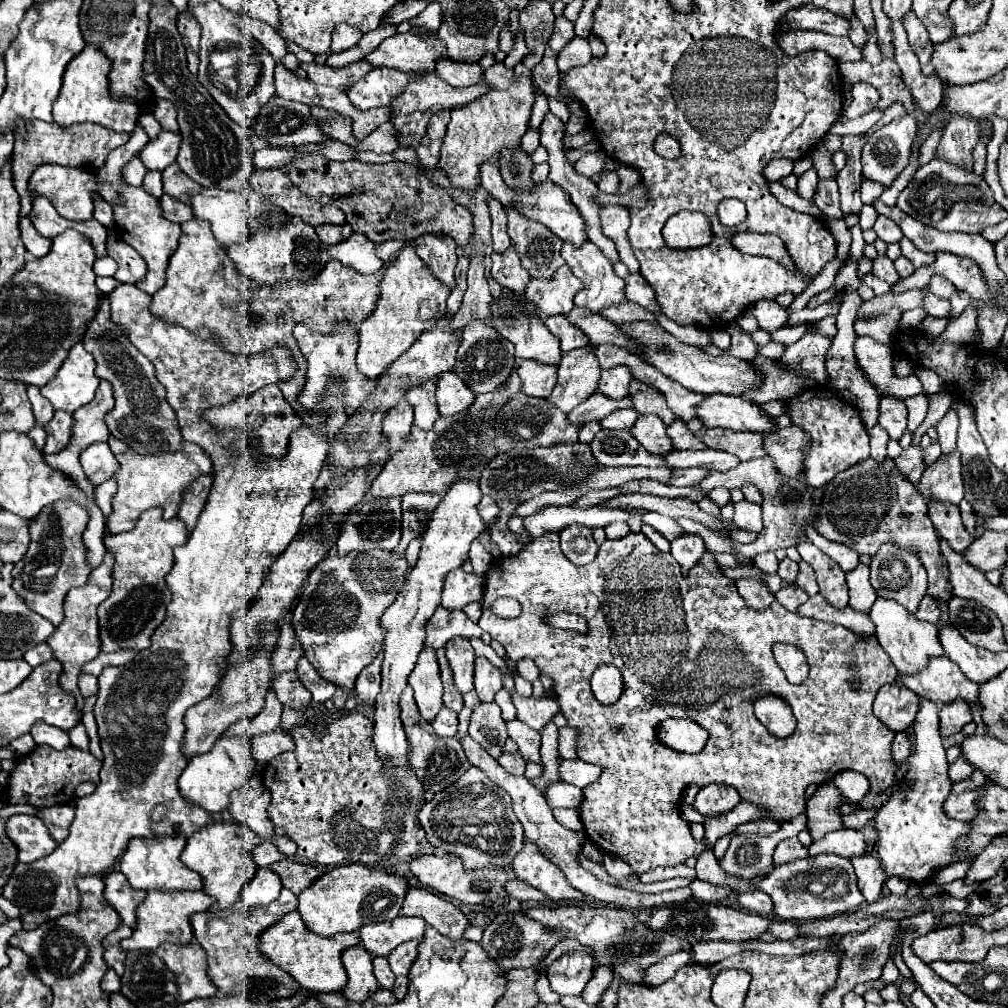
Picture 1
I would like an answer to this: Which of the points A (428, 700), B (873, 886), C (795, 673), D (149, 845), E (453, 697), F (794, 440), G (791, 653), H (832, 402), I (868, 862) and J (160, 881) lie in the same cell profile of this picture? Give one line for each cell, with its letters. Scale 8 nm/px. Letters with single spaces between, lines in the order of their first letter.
A
B I
C G
D J
E
F
H

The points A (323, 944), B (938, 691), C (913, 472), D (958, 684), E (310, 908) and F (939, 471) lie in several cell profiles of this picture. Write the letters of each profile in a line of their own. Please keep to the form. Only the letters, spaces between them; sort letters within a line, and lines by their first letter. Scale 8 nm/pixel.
A
B D
C
E
F

